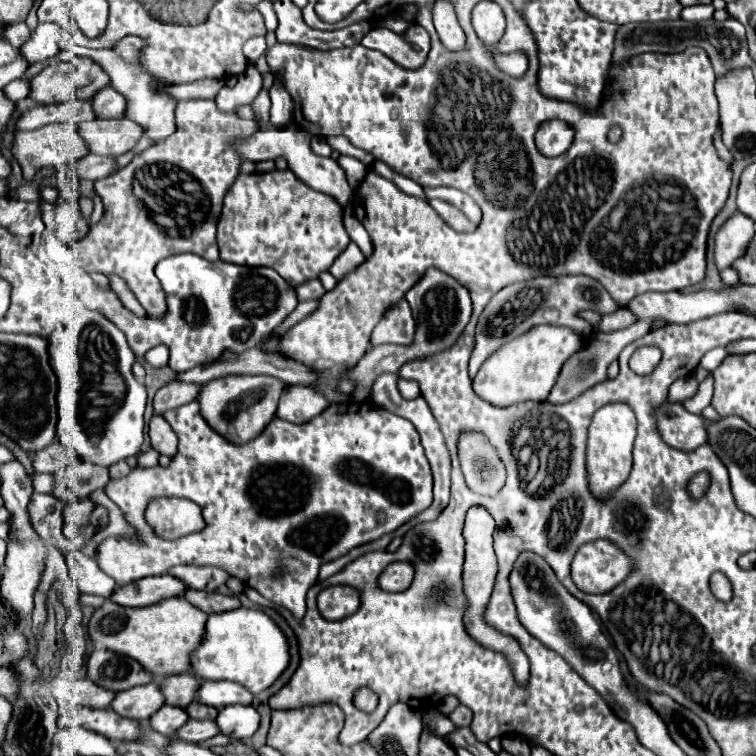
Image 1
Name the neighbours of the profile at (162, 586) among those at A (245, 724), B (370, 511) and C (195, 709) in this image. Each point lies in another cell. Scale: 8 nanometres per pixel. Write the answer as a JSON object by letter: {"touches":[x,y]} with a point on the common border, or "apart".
{"A":"apart","B":{"touches":[142,578]},"C":"apart"}

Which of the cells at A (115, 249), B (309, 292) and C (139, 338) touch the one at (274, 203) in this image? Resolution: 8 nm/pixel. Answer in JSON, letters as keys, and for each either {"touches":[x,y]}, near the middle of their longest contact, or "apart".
{"A":{"touches":[220,216]},"B":{"touches":[306,280]},"C":{"touches":[260,266]}}

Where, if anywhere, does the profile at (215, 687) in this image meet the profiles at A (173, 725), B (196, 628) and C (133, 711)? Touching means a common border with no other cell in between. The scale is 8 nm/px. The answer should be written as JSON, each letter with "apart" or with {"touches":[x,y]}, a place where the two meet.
{"A":"apart","B":"apart","C":"apart"}

